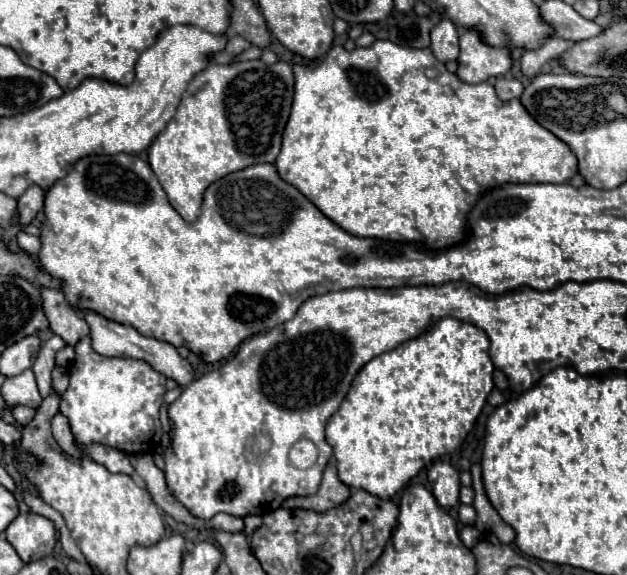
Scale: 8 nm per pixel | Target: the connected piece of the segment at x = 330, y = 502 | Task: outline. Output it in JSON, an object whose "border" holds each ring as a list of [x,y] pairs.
{"border":[[[330,459],[326,469],[324,469],[324,477],[322,477],[318,493],[310,495],[310,497],[286,499],[282,503],[282,507],[284,509],[310,509],[310,511],[322,513],[322,511],[330,511],[330,509],[342,505],[348,497],[350,497],[350,491],[344,483],[340,483],[340,479],[336,475],[334,459]]]}

